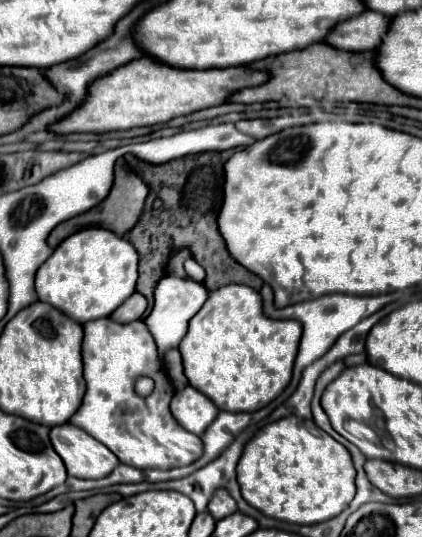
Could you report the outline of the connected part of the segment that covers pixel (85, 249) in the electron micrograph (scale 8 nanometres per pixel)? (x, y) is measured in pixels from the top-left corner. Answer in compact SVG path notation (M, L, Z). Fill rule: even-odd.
M102 227L82 229L64 239L36 273L36 293L40 301L64 311L64 315L86 323L110 317L128 295L136 291L138 253L132 243Z

